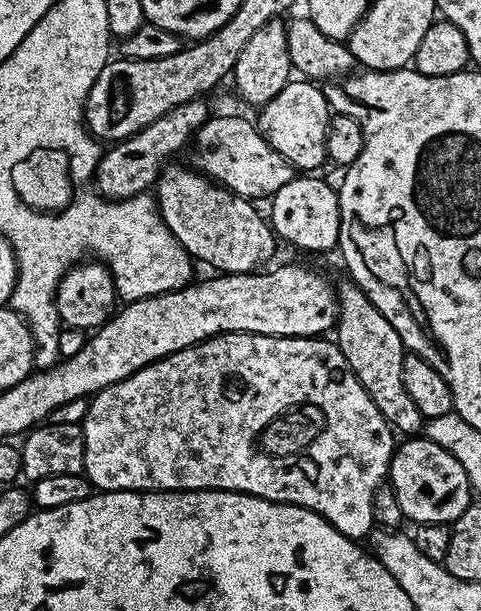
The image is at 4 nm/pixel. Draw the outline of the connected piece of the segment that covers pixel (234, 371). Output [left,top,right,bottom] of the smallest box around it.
[81,333,397,541]

